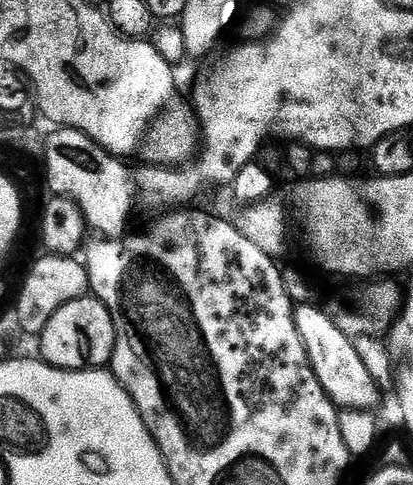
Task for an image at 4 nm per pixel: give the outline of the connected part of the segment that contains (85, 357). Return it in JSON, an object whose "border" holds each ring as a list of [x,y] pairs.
{"border":[[[94,295],[78,297],[76,301],[65,303],[53,319],[38,334],[39,349],[42,360],[55,369],[98,369],[111,364],[115,353],[115,328],[109,311]]]}

